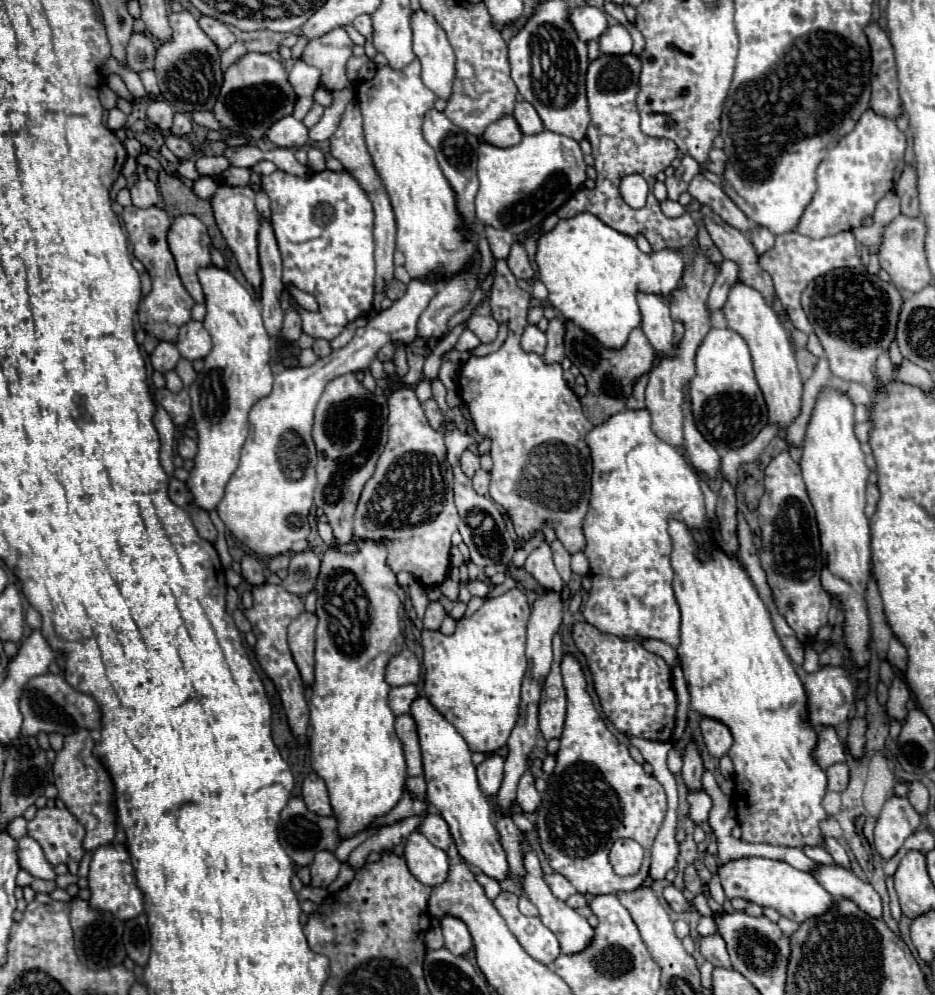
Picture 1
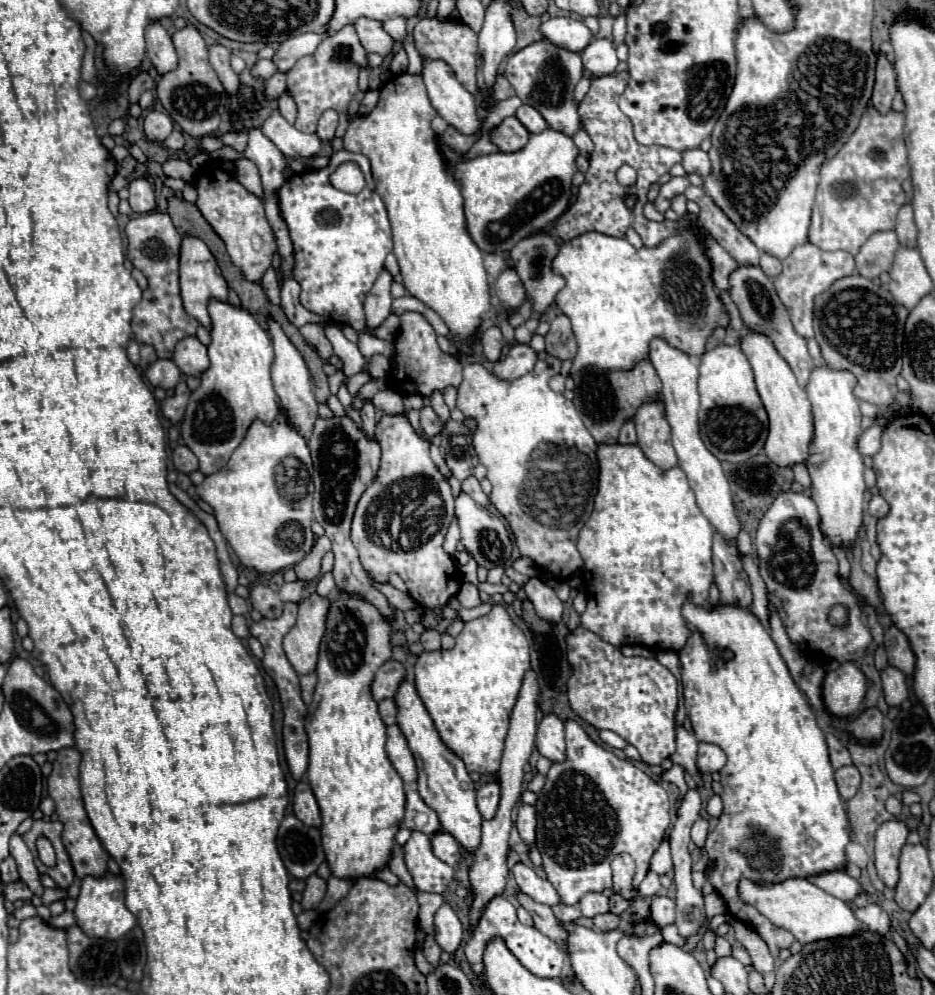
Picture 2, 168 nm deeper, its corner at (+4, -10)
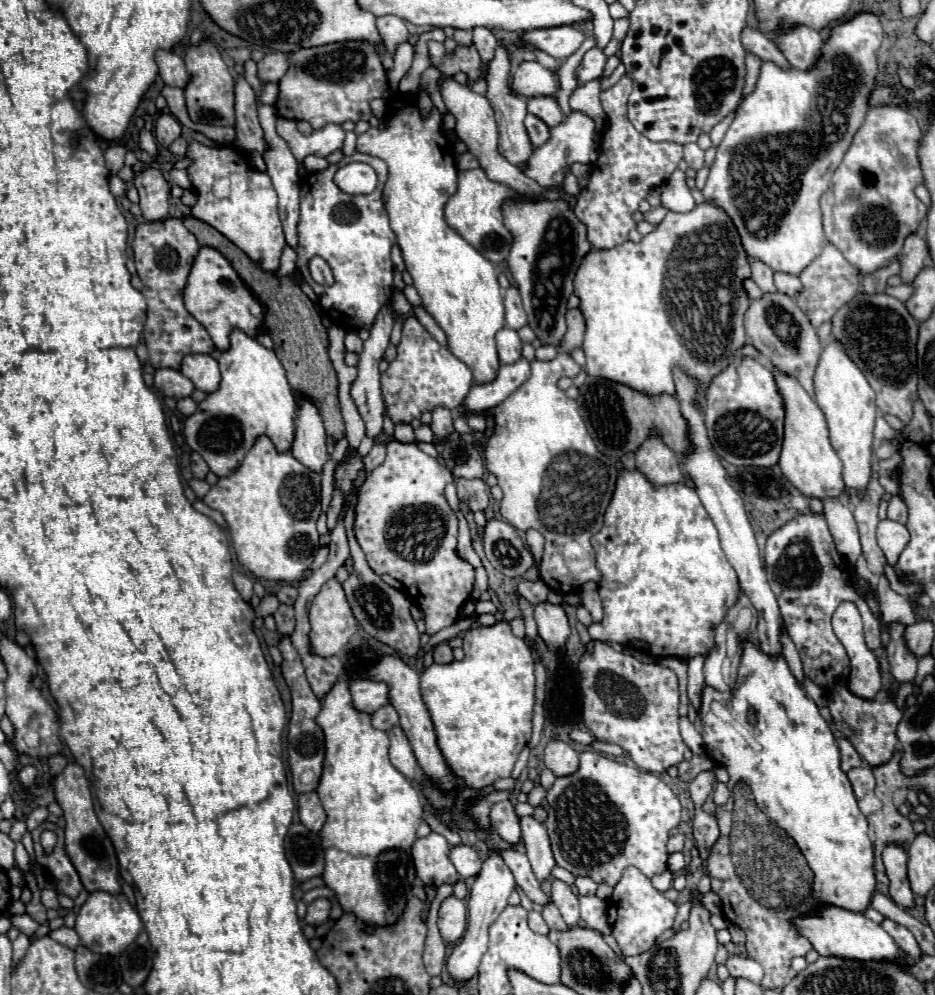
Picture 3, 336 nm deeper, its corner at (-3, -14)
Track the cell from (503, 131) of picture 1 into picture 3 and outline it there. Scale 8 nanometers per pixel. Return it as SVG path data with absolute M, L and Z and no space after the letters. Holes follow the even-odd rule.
M528 113L524 123L526 123L528 135L532 139L532 145L534 147L542 147L548 141L548 137L550 137L550 127L542 119L536 119L536 115L532 115L532 113Z

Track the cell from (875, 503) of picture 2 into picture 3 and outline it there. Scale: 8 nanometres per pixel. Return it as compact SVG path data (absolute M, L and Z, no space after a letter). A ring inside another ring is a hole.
M892 497L890 505L888 505L888 519L894 519L898 523L906 523L908 521L908 507L906 507L904 499Z

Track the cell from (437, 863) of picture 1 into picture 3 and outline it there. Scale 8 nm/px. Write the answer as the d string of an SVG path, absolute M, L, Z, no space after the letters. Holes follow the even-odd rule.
M430 833L428 837L416 839L412 845L412 859L416 867L416 875L432 887L440 887L444 883L456 883L458 873L448 859L450 845L444 835Z

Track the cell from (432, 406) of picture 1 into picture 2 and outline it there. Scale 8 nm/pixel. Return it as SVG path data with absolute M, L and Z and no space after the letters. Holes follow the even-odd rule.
M423 407L421 409L421 429L427 437L433 437L441 431L441 421L435 415L435 411L431 407Z

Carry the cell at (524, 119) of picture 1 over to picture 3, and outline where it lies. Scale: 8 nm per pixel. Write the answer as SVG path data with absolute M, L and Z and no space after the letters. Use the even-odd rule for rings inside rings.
M544 95L532 97L532 99L528 101L528 111L530 111L532 115L540 117L540 119L542 119L544 123L548 123L550 127L560 125L562 119L564 119L564 115L562 115L562 111L560 111L560 107L558 107L556 97L544 97Z

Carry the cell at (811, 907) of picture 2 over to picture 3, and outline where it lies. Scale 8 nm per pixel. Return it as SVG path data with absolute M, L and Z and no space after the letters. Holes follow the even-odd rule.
M824 907L818 915L800 917L794 921L800 935L804 935L812 947L822 957L840 957L840 959L858 959L858 961L884 961L900 963L906 967L904 957L900 955L900 947L894 943L894 939L874 921L866 919L862 913L852 913L840 907Z

